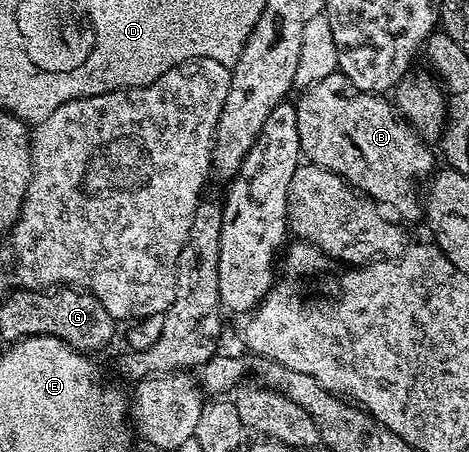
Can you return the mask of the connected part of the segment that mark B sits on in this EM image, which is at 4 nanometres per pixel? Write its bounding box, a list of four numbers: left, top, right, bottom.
[293,71,435,221]

